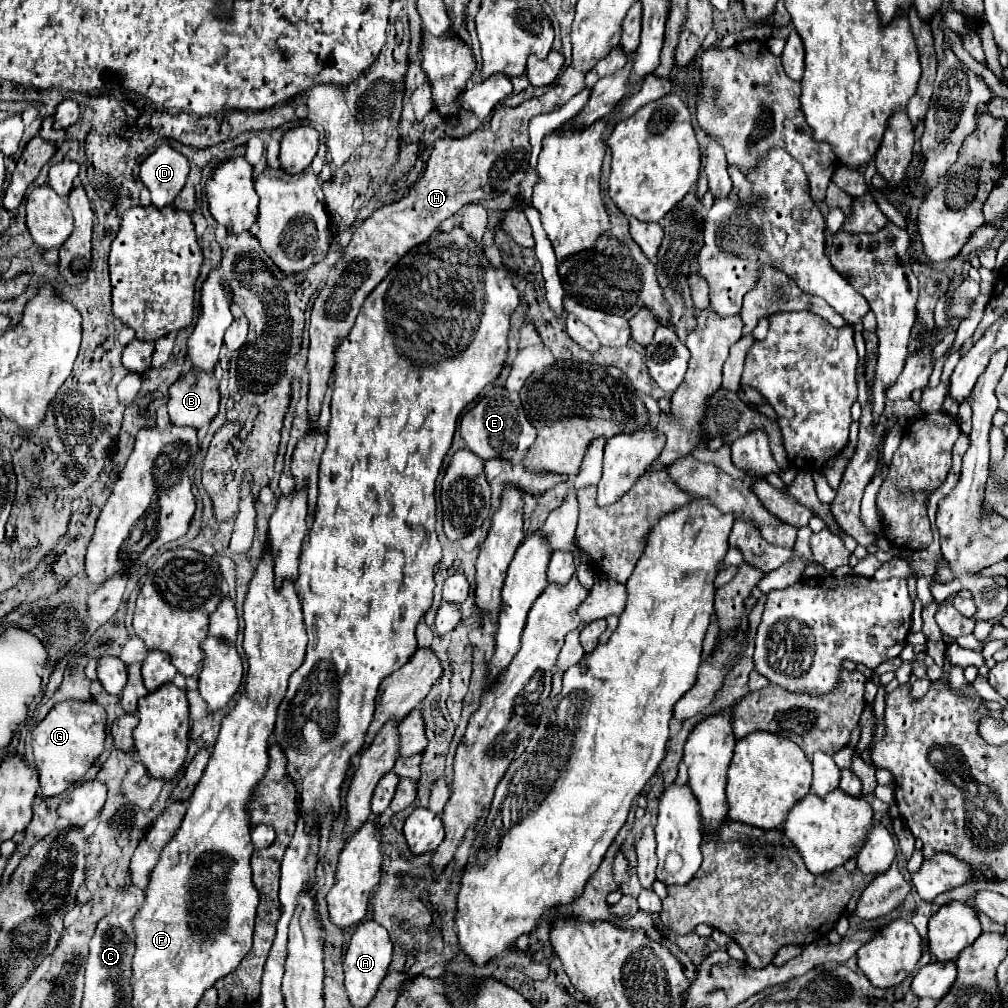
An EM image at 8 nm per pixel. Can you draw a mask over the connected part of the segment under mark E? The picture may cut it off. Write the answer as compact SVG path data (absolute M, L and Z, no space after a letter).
M499 386L493 388L493 392L487 392L479 400L479 404L461 418L461 436L467 442L467 448L473 454L477 454L481 460L489 460L489 458L511 460L519 452L527 452L533 446L537 432L525 416L519 394Z

